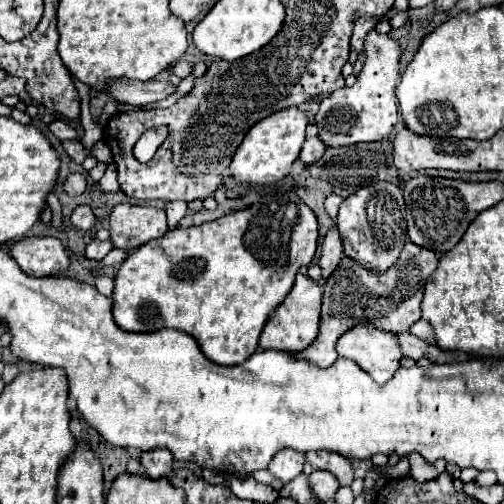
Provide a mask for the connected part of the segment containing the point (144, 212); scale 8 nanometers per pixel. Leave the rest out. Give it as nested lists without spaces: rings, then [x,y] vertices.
[[[118,204],[110,214],[110,240],[114,248],[132,252],[152,238],[168,232],[164,210],[152,206]]]

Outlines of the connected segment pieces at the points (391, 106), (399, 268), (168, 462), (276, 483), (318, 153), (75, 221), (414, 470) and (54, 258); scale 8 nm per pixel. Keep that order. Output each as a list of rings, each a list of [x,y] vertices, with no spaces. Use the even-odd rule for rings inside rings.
[[[372,30],[364,40],[366,62],[356,78],[354,86],[344,86],[320,102],[316,112],[318,136],[326,146],[348,146],[358,142],[376,142],[386,138],[396,122],[396,86],[400,80],[400,44],[388,34],[378,34]]]
[[[408,242],[394,262],[394,266],[386,272],[374,272],[348,256],[342,258],[336,272],[324,284],[324,300],[322,300],[322,322],[320,334],[314,340],[310,350],[298,352],[298,358],[306,358],[322,368],[334,364],[338,360],[336,340],[358,324],[374,324],[386,332],[406,332],[410,326],[422,316],[422,294],[428,278],[434,274],[438,266],[438,256],[424,246]]]
[[[150,450],[140,456],[142,466],[150,478],[162,478],[172,472],[172,454],[170,450]]]
[[[260,470],[260,472],[254,472],[252,474],[258,482],[262,482],[262,484],[270,484],[272,488],[276,488],[276,490],[280,490],[282,488],[282,482],[276,478],[276,476],[272,476],[268,470]]]
[[[312,136],[312,138],[306,138],[304,146],[302,146],[302,152],[300,152],[300,160],[304,164],[310,164],[310,162],[316,162],[322,158],[326,146],[320,142],[318,136]]]
[[[82,204],[82,206],[76,206],[76,208],[74,208],[74,212],[72,212],[72,216],[70,216],[70,222],[72,222],[74,228],[86,232],[86,230],[92,230],[92,228],[94,228],[96,216],[94,216],[94,212],[92,212],[90,206]]]
[[[410,454],[408,460],[410,460],[410,474],[412,474],[412,478],[416,478],[418,482],[426,482],[426,480],[432,480],[432,478],[438,476],[434,464],[426,462],[420,454]]]
[[[54,236],[22,238],[18,244],[12,244],[10,256],[28,276],[38,278],[62,276],[70,266],[70,258],[62,242]]]

